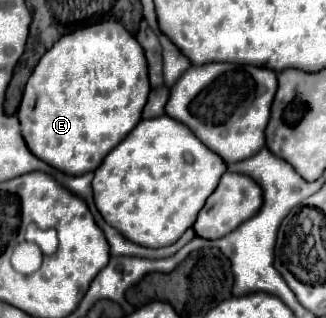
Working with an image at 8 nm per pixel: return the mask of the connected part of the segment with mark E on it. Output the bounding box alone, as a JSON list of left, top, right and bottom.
[17,20,149,176]

